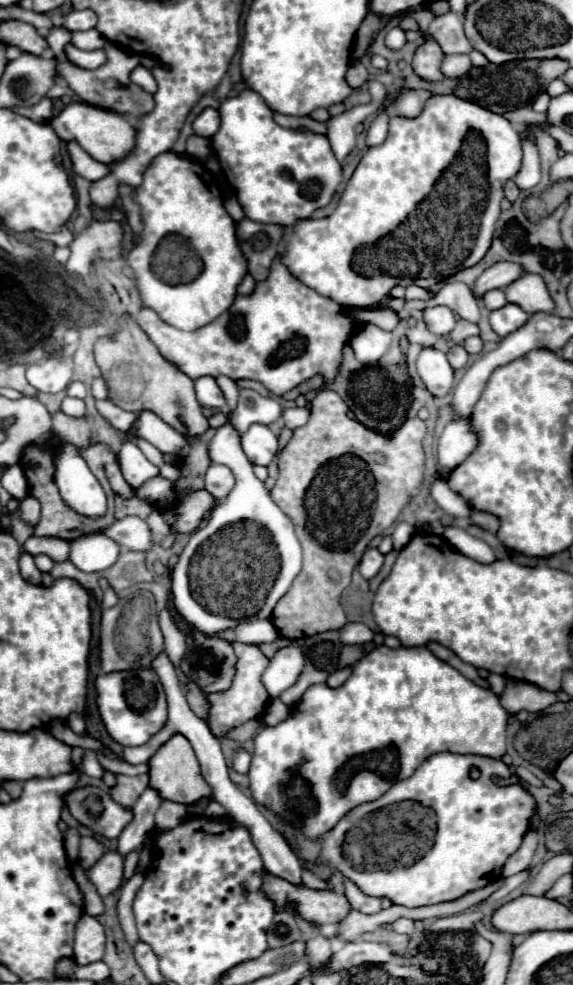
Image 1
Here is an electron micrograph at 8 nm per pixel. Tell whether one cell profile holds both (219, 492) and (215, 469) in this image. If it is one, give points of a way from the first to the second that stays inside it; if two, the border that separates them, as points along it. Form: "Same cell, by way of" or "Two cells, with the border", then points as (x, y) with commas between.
Same cell, by way of (225, 487)

